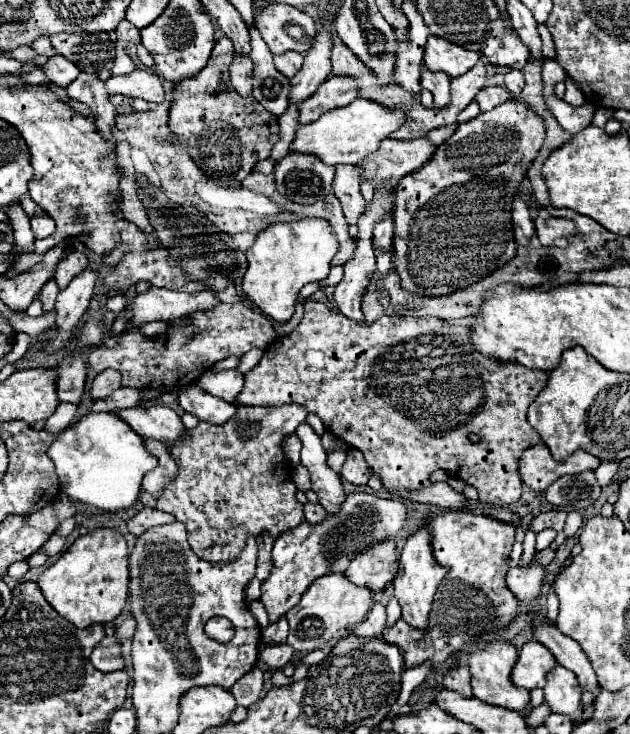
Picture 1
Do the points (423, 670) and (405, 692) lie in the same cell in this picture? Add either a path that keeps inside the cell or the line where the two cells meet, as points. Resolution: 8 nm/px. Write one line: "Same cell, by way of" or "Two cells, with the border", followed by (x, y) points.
Same cell, by way of (412, 681)

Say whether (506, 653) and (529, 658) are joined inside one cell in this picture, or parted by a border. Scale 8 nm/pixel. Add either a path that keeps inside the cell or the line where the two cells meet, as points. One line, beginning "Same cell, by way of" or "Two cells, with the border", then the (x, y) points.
Two cells, with the border (519, 648), (518, 660), (512, 669), (510, 679), (516, 687), (530, 692)

